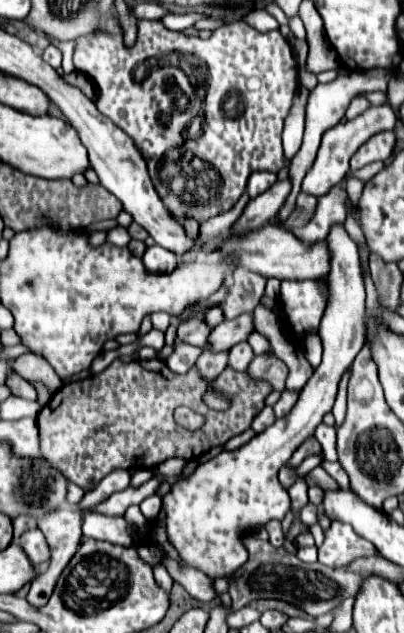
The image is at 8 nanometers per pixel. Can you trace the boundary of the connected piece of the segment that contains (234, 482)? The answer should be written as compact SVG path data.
M339 225L331 229L327 241L331 249L331 271L327 277L329 297L319 327L323 361L301 389L295 407L237 451L221 451L213 459L203 461L191 477L177 481L171 493L163 497L169 541L189 567L201 569L211 579L229 575L247 561L247 549L241 543L245 533L271 519L283 519L289 511L291 501L277 481L277 471L289 461L293 451L315 433L323 415L333 409L339 379L365 345L365 287L357 245Z

